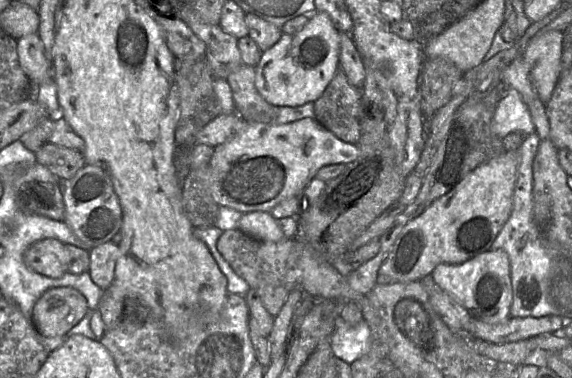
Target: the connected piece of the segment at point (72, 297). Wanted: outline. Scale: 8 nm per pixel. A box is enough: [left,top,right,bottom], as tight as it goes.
[32,287,89,337]

